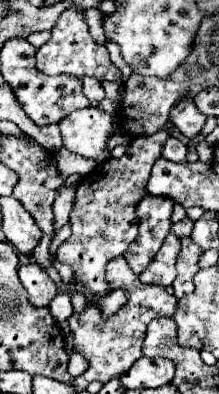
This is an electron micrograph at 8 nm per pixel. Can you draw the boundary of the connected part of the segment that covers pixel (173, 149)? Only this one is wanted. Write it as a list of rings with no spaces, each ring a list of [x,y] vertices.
[[[169,138],[163,146],[163,156],[171,162],[185,162],[187,156],[187,146],[183,142],[179,142],[177,138]]]

